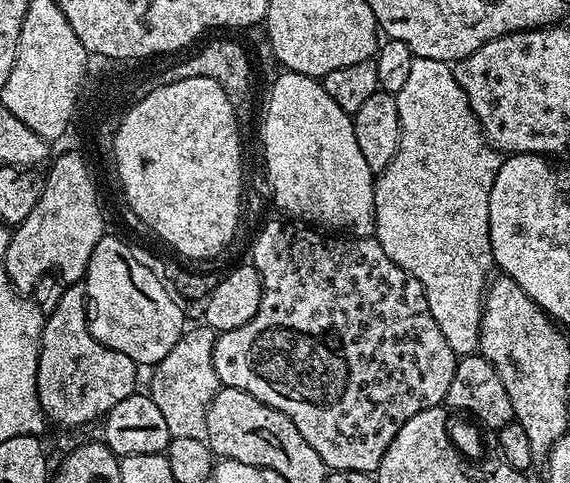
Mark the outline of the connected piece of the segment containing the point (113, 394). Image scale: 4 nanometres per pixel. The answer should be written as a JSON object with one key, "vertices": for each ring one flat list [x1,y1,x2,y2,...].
{"vertices":[[71,282,59,296,52,312,46,313,43,321,43,337,39,343,39,366,37,368,37,392,48,421,52,425,60,424,63,428,79,428,82,424,91,424,95,419,106,417,117,402,125,402,125,398,136,395,139,384,140,365,129,358,129,354,121,354,121,350,106,348,97,342,91,333,89,323,89,301,87,286,83,282]]}

